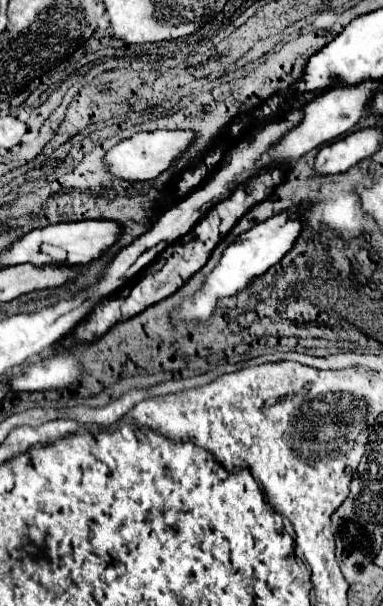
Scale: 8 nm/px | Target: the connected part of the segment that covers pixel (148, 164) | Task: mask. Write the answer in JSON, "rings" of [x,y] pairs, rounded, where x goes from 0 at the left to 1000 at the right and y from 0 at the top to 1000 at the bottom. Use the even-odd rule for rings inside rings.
{"rings":[[[397,216],[397,219],[360,219],[345,229],[329,229],[292,243],[282,249],[282,272],[287,285],[324,299],[381,299],[407,295],[418,285],[428,285],[460,262],[475,259],[475,252],[507,236],[512,223],[507,216]]]}

